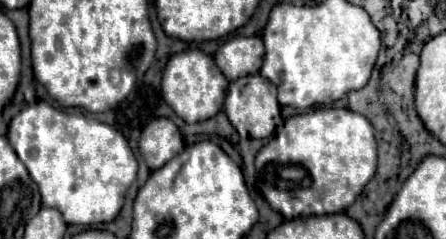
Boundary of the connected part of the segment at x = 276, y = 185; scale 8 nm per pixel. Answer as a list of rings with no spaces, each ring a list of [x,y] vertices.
[[[323,107],[309,113],[293,115],[285,120],[283,127],[273,135],[267,145],[261,147],[255,159],[255,167],[257,167],[257,183],[263,197],[285,219],[309,217],[321,213],[341,213],[355,201],[355,197],[363,191],[367,181],[375,175],[377,143],[373,125],[365,115],[353,113],[351,109]]]

